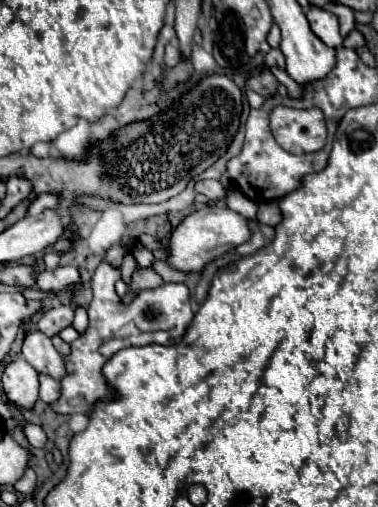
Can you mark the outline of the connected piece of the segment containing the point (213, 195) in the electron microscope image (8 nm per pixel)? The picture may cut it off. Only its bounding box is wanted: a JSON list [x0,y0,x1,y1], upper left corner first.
[195,180,227,202]

